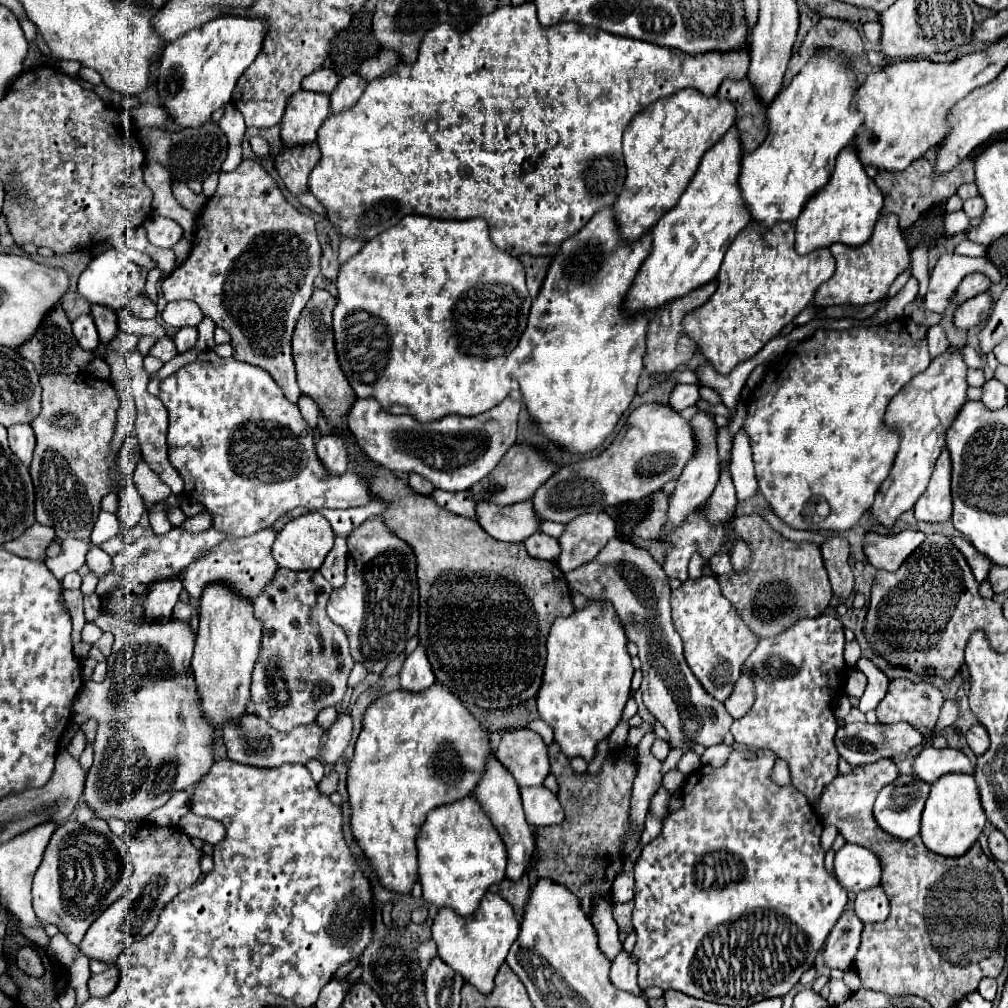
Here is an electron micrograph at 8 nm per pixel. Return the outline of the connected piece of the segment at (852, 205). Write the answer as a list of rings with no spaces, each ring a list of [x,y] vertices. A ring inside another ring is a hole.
[[[844,147],[836,157],[834,173],[828,181],[828,187],[822,187],[812,199],[808,199],[808,207],[804,207],[804,215],[796,221],[796,251],[806,255],[820,247],[830,247],[832,243],[844,243],[850,247],[858,247],[866,243],[874,231],[874,223],[880,217],[882,195],[876,183],[866,175],[862,161],[856,155],[856,149]]]

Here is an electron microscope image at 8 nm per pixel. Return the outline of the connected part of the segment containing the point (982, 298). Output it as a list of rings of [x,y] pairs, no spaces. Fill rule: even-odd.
[[[980,293],[970,301],[964,301],[958,305],[958,309],[954,311],[952,323],[956,329],[968,331],[970,327],[982,323],[990,315],[990,309],[992,309],[992,297],[988,293]]]

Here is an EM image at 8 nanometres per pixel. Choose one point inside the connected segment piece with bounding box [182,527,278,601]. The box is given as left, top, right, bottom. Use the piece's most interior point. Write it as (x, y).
(247, 564)

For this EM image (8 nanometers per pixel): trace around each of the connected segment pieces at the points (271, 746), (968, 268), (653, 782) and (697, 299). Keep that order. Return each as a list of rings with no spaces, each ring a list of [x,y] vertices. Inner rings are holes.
[[[246,713],[240,723],[224,723],[222,727],[222,741],[228,751],[228,759],[252,765],[252,767],[280,767],[284,763],[308,763],[310,759],[320,759],[320,737],[324,729],[318,725],[318,721],[310,723],[308,727],[294,727],[288,733],[272,731],[264,719],[260,719],[254,713]]]
[[[946,253],[938,259],[930,273],[930,285],[926,293],[926,307],[936,313],[944,313],[956,295],[956,287],[968,275],[980,271],[990,277],[992,283],[1000,283],[1004,275],[988,257],[964,257],[958,253]]]
[[[646,733],[636,747],[640,769],[638,769],[634,791],[632,791],[632,811],[630,811],[632,827],[636,825],[644,827],[644,817],[648,813],[650,799],[656,793],[656,789],[662,785],[662,763],[650,753],[654,739],[656,739],[654,733]]]
[[[712,279],[712,283],[706,283],[704,287],[698,287],[696,291],[690,291],[688,295],[684,295],[680,299],[672,299],[672,303],[666,303],[664,307],[654,311],[650,325],[648,325],[648,347],[646,347],[646,357],[644,357],[644,367],[650,375],[674,371],[674,369],[678,369],[680,365],[686,365],[692,359],[692,355],[696,351],[696,343],[694,341],[690,343],[690,339],[684,335],[682,317],[688,311],[706,303],[708,297],[712,297],[712,293],[716,291],[716,287],[718,287],[718,283],[716,283],[716,279]],[[686,341],[688,341],[688,345],[686,345]]]

